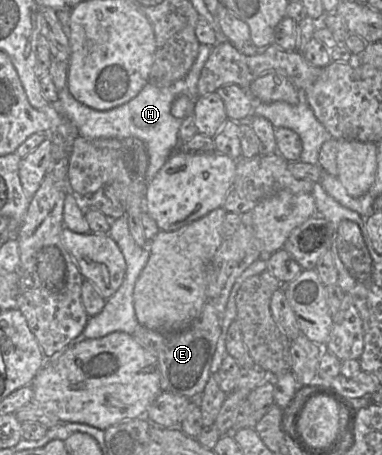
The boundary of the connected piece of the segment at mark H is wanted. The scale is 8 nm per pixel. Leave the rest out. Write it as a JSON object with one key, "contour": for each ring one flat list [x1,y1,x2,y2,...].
{"contour":[[200,18,198,20,195,28,195,34,199,43,201,44,201,47,192,68,184,78,175,81,174,83,166,87,158,87,152,85,151,83,148,83,143,87,143,89,139,92,139,94,132,100,121,106,118,106,116,108,107,111,98,111,84,105,83,103,76,100,68,91,68,89,65,87,62,90,59,90,58,103,60,105,61,111,77,127,80,137,86,139,136,137,145,142,145,144,147,145,152,154,156,154,156,156,160,158,166,158,165,161,163,162,165,163,171,155,173,155,176,151,178,151,181,145,181,141,178,137,178,132,182,124,182,121,185,119,185,118,183,119,175,118,171,114,172,103,180,95,187,96,193,102,200,96,197,92,197,82,201,73,201,69,210,53,209,46,207,45,214,45,215,43,217,43,216,33,213,27,203,18]]}

